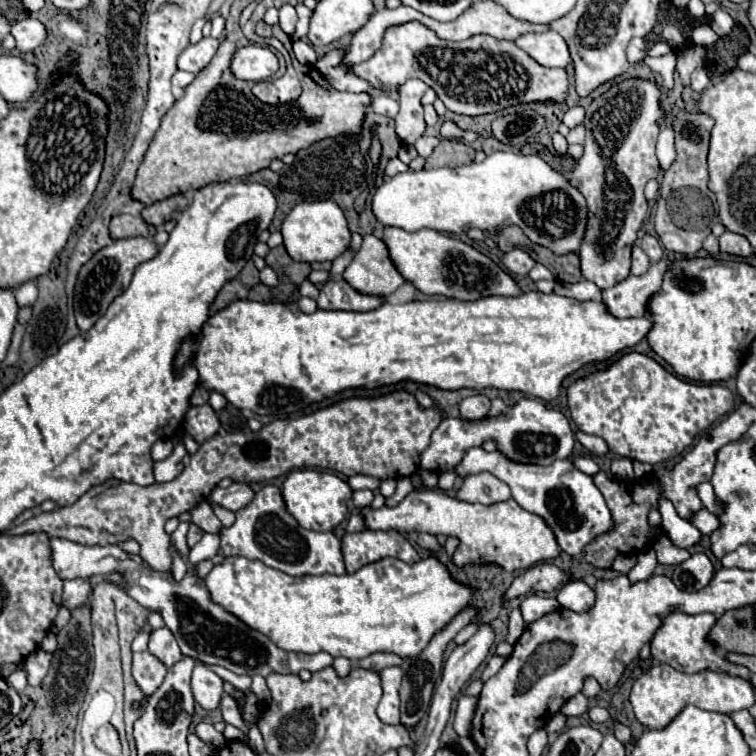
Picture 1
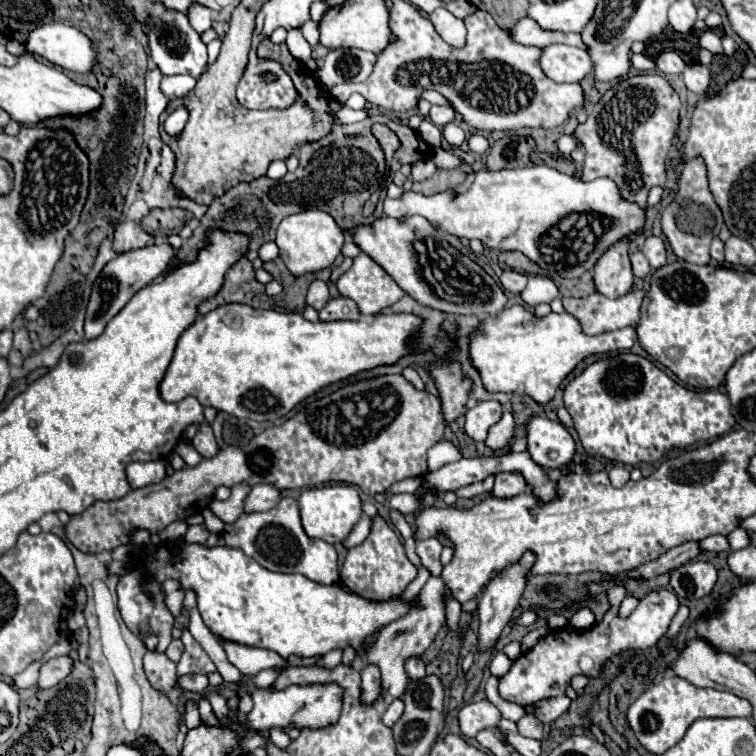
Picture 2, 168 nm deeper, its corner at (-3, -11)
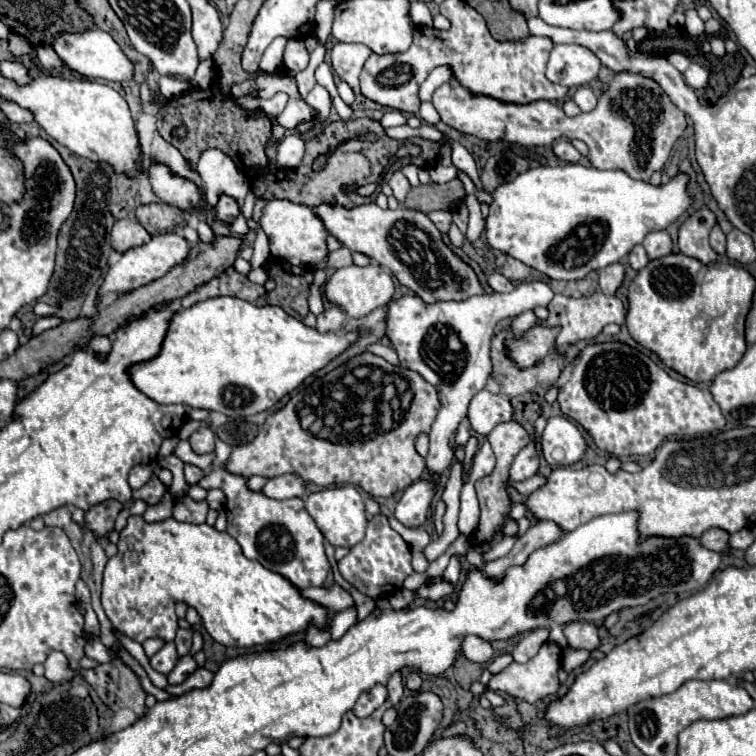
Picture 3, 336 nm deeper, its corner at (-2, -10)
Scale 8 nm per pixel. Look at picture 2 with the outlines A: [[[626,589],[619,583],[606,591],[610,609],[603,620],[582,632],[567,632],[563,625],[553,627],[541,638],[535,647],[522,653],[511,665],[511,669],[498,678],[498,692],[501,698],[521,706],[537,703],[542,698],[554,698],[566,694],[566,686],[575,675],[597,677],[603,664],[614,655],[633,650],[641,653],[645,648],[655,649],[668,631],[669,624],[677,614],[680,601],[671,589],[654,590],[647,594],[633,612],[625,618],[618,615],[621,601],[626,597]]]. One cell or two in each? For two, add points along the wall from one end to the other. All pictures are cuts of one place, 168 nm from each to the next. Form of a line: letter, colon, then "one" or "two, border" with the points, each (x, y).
A: one

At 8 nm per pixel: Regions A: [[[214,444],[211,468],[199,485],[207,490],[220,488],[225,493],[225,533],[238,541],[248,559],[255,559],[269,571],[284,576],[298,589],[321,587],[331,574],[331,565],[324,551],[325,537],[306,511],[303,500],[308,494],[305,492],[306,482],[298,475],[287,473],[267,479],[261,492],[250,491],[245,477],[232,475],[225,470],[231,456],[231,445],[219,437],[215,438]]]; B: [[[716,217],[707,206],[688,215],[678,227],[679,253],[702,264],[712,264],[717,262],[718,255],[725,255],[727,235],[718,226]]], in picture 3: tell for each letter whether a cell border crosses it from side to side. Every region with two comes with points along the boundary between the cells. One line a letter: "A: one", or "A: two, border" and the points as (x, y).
A: two, border (260, 492), (277, 500), (291, 496), (302, 498)
B: two, border (716, 223), (709, 231), (708, 243), (717, 255)

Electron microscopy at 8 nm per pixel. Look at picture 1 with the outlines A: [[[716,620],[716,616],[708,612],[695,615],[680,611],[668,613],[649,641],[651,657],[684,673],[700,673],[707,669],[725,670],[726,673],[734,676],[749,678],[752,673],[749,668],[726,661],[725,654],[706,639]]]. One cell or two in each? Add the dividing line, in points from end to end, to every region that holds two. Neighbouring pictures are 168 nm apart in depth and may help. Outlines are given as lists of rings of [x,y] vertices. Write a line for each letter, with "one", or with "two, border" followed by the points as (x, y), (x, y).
A: one

